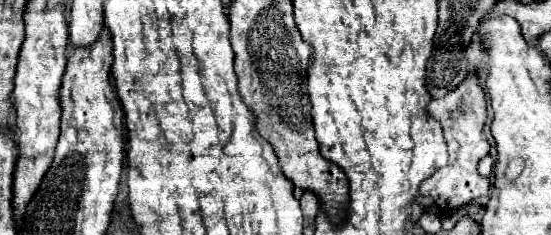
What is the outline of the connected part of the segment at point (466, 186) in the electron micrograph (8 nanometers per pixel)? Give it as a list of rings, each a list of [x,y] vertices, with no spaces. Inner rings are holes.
[[[468,76],[456,90],[448,92],[444,98],[432,100],[426,110],[442,126],[448,144],[448,164],[422,182],[414,202],[418,202],[424,212],[442,216],[458,206],[468,204],[474,198],[488,196],[490,190],[490,180],[478,174],[478,162],[490,152],[490,144],[482,136],[482,128],[486,122],[486,98],[478,76]]]

